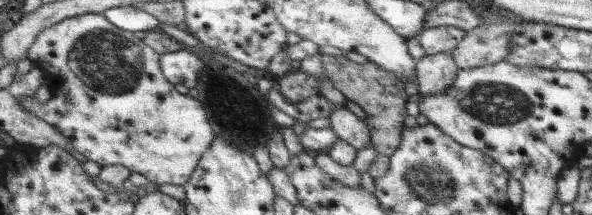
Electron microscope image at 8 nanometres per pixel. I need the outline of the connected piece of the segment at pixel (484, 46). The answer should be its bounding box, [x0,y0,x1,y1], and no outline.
[451,17,518,69]

